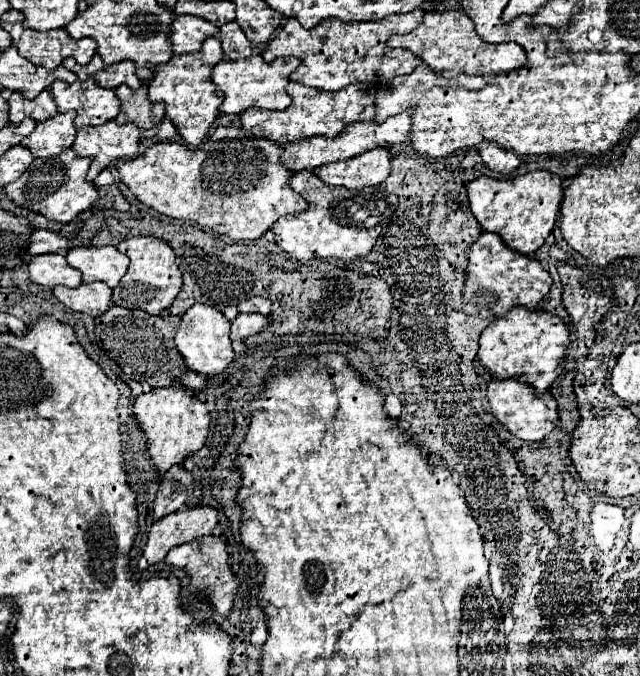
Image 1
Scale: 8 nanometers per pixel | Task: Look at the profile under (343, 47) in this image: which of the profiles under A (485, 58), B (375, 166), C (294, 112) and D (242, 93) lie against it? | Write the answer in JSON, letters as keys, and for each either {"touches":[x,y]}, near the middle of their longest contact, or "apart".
{"A":{"touches":[404,33]},"B":"apart","C":{"touches":[327,90]},"D":{"touches":[285,56]}}

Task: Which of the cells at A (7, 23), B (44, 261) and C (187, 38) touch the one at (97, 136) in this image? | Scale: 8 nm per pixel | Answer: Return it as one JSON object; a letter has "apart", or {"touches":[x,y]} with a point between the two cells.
{"A":"apart","B":"apart","C":"apart"}

